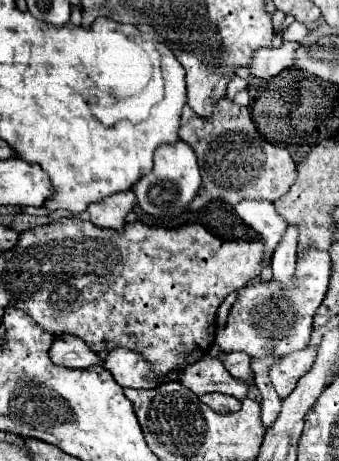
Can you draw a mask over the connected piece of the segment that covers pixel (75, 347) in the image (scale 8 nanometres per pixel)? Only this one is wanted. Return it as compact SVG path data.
M74 334L54 336L50 358L54 364L66 366L66 368L88 368L92 364L104 366L104 360L98 354L94 354L82 338L76 338Z

